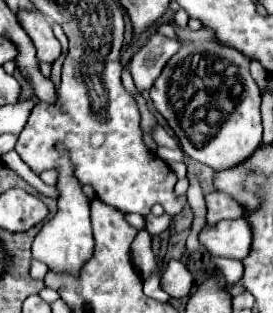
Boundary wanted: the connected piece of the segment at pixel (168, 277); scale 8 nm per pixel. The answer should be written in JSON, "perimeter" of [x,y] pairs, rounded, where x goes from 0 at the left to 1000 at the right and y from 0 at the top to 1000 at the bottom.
{"perimeter":[[[619,834],[590,879],[590,923],[626,949],[685,949],[707,911],[707,885],[692,859],[663,834]]]}

